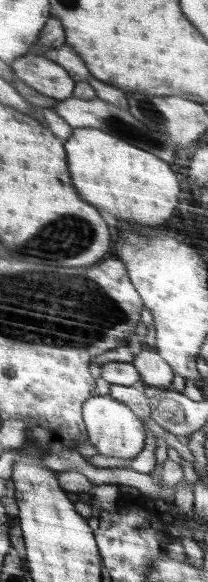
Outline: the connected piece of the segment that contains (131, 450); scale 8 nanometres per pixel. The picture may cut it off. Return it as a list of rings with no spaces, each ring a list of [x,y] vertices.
[[[109,394],[94,395],[84,403],[83,418],[88,430],[88,440],[99,455],[120,457],[130,461],[143,449],[143,439],[145,439],[143,423],[129,411],[129,408]]]

